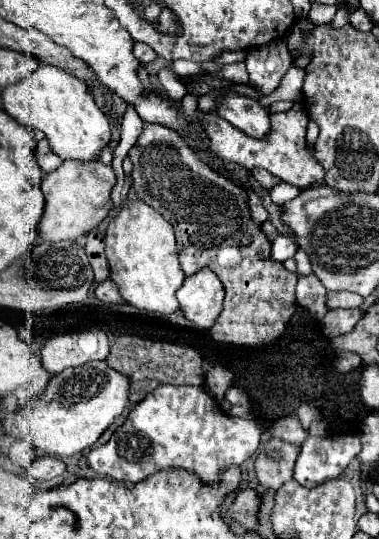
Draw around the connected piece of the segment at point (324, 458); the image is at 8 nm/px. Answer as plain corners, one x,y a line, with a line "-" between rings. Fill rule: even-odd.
308,437
302,443
294,467
294,479
302,487
316,487
328,479
336,479
360,453
360,437

